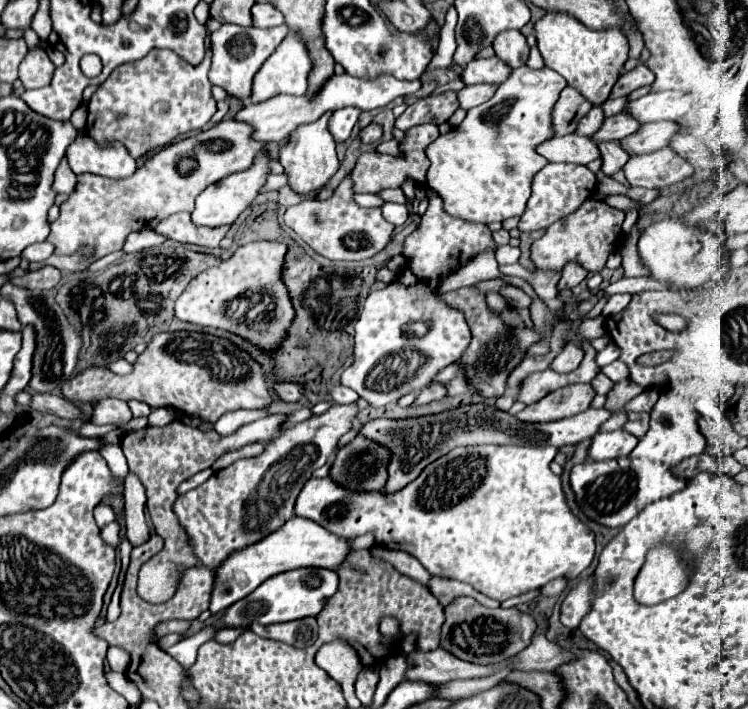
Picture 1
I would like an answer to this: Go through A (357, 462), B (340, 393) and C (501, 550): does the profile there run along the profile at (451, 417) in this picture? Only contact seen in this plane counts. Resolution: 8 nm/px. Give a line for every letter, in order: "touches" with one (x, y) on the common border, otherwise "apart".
A: touches (386, 452)
B: apart
C: touches (470, 445)

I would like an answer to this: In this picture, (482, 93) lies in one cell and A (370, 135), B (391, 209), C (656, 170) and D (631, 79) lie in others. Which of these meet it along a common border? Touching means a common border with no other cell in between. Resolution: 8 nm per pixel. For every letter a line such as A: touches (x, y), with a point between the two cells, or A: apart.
A: apart
B: apart
C: apart
D: apart

